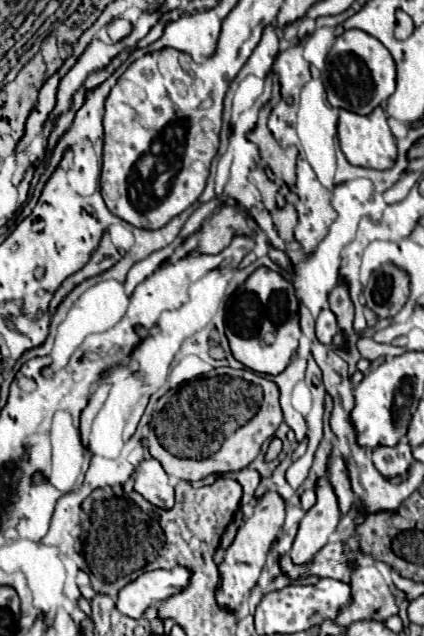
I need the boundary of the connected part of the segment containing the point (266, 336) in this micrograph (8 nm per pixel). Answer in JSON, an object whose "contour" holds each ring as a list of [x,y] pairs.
{"contour":[[[257,268],[227,304],[225,334],[235,360],[257,374],[281,374],[291,362],[301,336],[297,306],[297,294],[289,280],[269,268]]]}

